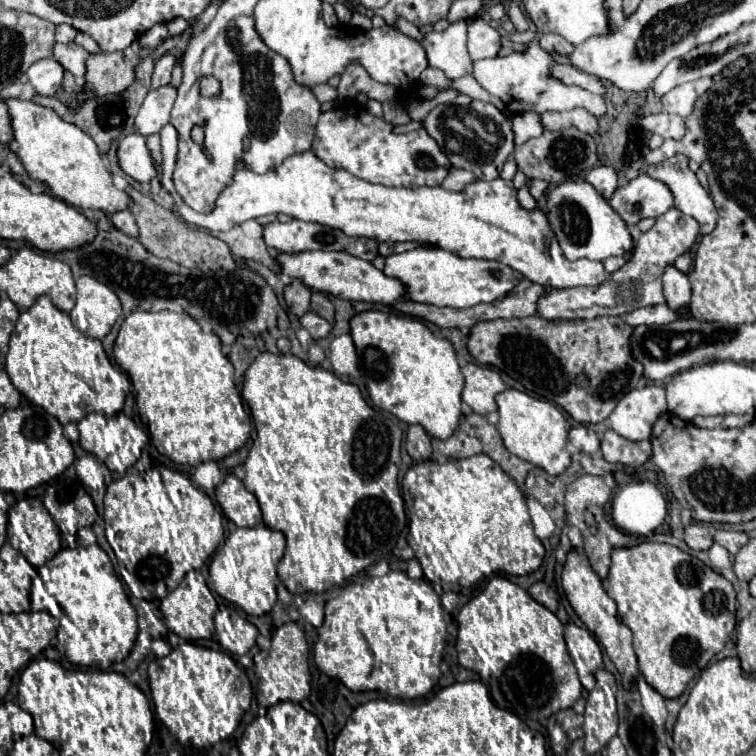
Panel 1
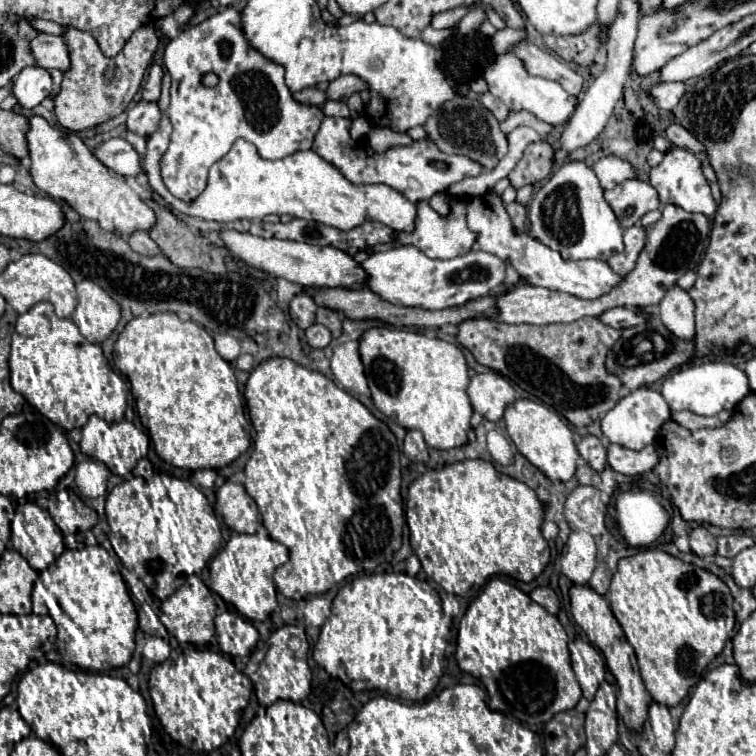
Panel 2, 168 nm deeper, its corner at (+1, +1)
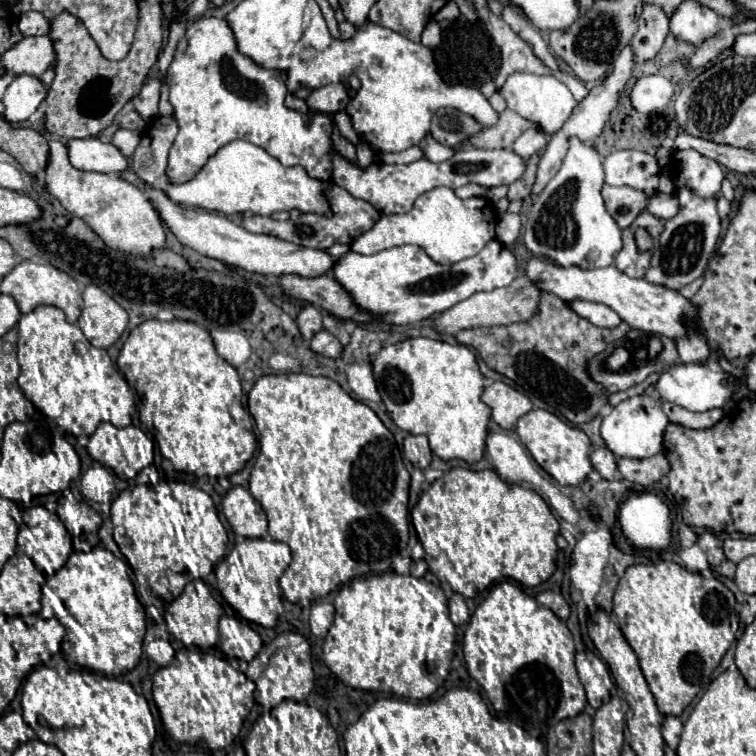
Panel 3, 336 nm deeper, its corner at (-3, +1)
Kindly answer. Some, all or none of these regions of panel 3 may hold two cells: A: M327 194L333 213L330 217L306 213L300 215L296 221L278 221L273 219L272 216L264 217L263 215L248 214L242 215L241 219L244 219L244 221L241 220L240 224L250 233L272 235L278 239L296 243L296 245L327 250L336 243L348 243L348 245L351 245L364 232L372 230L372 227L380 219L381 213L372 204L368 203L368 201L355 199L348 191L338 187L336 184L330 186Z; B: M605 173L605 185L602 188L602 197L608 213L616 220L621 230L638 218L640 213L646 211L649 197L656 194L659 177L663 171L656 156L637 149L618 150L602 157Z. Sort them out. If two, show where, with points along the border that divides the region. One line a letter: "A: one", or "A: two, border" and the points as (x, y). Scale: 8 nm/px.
A: one
B: two, border (605, 184), (633, 186), (640, 189), (648, 198)

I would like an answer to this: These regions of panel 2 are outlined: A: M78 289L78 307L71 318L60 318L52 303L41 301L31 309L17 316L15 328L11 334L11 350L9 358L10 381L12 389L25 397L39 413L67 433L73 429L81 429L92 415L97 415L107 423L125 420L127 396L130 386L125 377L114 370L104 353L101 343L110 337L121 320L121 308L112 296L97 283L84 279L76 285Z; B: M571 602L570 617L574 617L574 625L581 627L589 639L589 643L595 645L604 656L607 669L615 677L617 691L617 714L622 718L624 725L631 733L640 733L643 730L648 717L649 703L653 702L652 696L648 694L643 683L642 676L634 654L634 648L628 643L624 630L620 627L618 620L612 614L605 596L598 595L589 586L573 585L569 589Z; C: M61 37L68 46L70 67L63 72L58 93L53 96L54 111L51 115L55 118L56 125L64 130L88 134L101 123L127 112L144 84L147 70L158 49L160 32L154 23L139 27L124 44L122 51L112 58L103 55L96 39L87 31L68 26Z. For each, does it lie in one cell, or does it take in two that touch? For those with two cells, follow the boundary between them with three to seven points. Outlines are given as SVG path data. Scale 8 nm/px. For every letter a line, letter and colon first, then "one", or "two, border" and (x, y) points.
A: two, border (71, 318), (79, 332), (89, 342), (99, 344)
B: one
C: one

